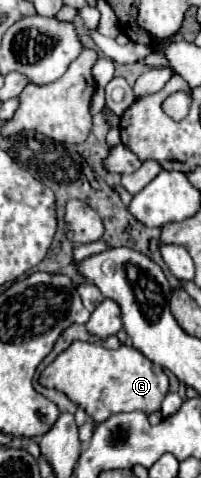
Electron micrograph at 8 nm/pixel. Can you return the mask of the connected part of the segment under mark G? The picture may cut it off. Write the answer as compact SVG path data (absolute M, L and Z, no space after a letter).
M76 341L64 353L60 353L40 375L44 387L64 391L70 401L82 407L94 423L116 413L144 411L146 415L160 411L160 403L168 393L168 375L162 367L156 367L148 357L136 351L132 345L120 349L106 349L100 343Z

